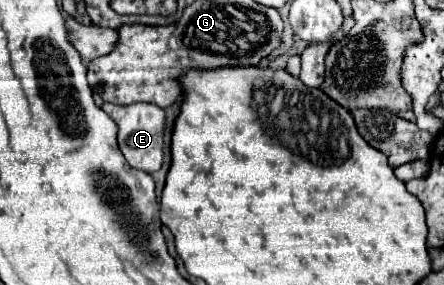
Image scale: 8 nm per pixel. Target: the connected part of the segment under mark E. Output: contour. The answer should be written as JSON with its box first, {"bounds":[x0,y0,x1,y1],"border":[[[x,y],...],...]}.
{"bounds":[101,103,165,173],"border":[[[133,103],[133,105],[111,105],[101,107],[119,127],[119,149],[133,169],[155,173],[163,165],[163,131],[165,131],[165,111],[153,103]]]}

